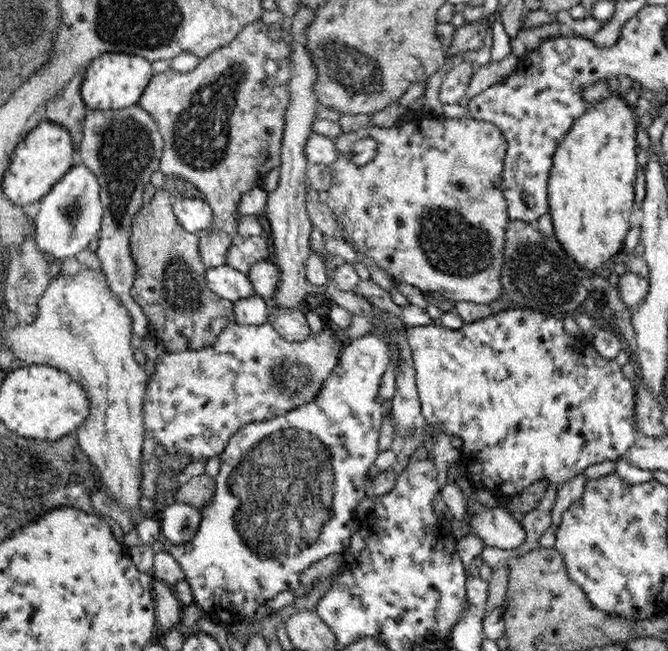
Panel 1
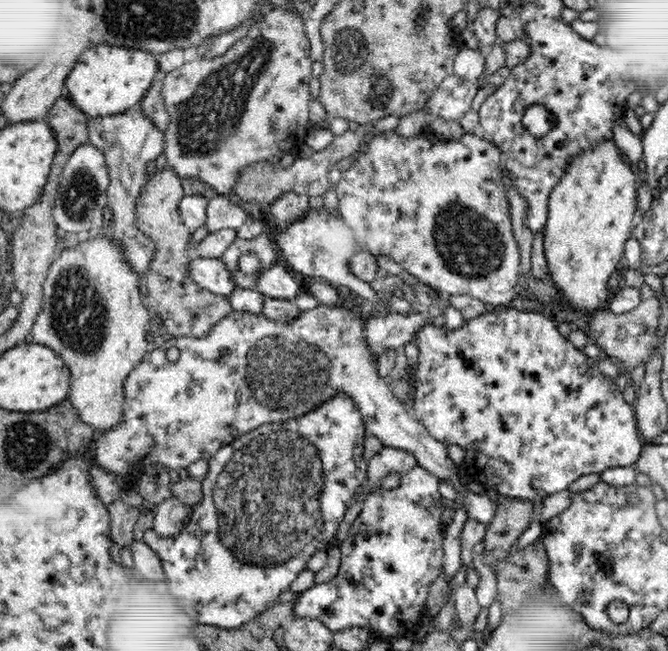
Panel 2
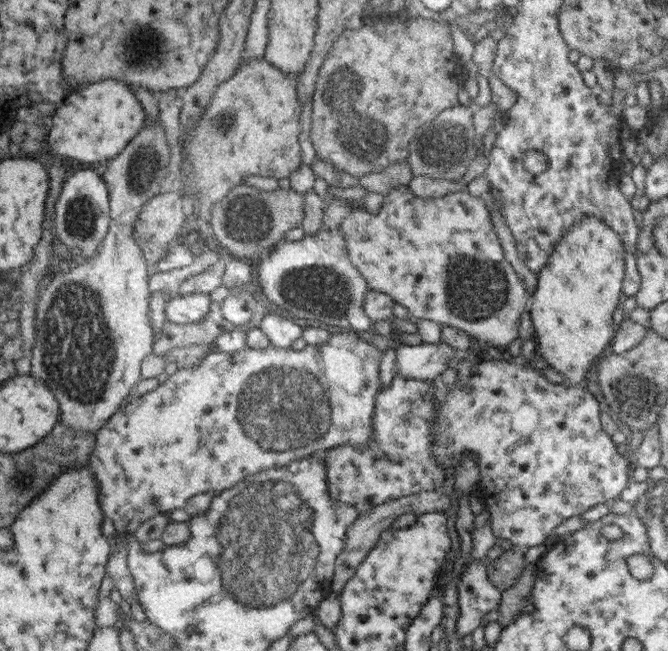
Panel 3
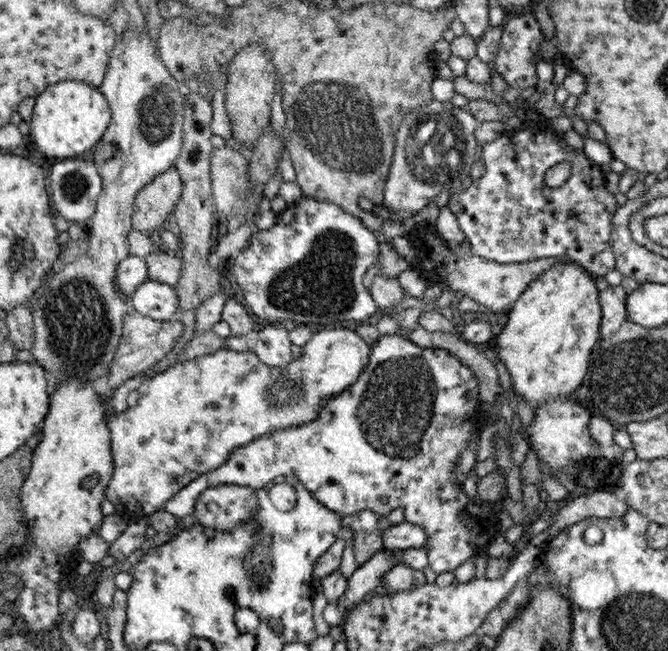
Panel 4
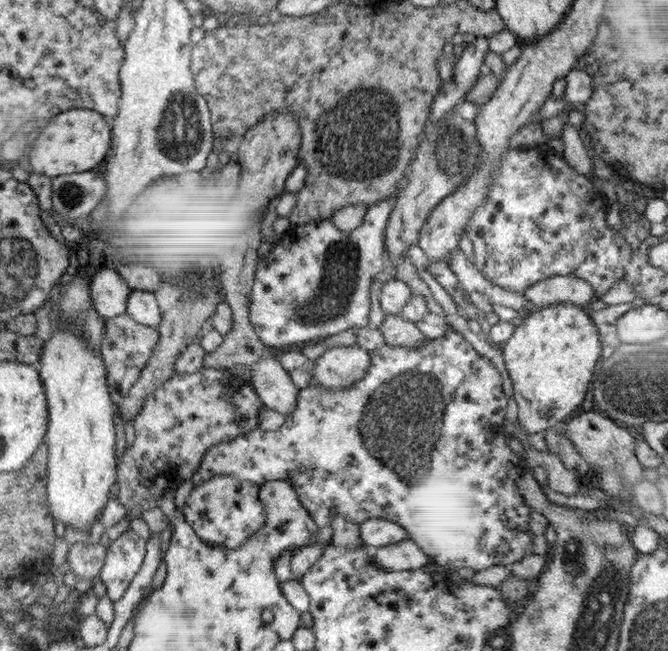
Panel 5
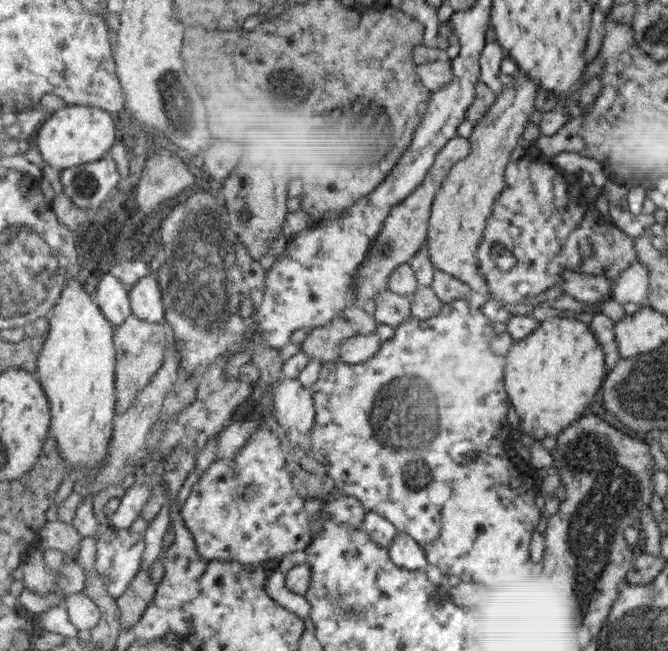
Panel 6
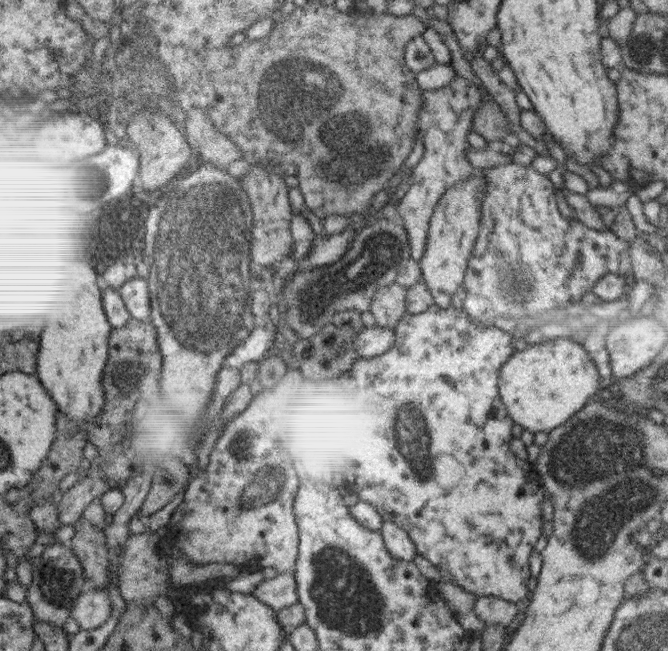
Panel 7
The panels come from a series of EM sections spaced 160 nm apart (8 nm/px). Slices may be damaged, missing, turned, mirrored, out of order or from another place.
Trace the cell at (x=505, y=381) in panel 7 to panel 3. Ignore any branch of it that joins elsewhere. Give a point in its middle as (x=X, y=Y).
(x=573, y=306)

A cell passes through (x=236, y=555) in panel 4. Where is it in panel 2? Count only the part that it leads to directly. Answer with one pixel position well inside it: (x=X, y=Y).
(x=273, y=498)

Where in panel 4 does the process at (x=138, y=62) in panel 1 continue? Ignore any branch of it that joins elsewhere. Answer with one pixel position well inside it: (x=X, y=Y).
(x=69, y=119)

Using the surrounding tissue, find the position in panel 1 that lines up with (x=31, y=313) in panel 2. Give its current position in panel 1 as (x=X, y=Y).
(x=25, y=330)

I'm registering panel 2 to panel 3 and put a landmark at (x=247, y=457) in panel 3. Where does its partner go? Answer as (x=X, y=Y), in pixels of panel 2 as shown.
(x=251, y=419)

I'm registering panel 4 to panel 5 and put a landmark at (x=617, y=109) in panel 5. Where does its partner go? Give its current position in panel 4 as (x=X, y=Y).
(x=597, y=100)

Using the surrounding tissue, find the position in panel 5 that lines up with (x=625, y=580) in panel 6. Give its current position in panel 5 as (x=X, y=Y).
(x=648, y=571)

